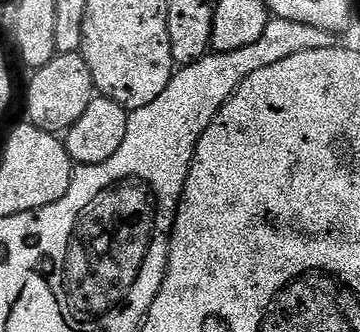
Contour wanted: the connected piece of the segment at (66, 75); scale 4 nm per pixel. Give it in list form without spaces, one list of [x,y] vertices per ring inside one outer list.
[[[59,53],[44,67],[33,70],[30,86],[26,89],[26,113],[29,124],[35,125],[38,129],[43,129],[45,133],[55,135],[65,134],[66,130],[84,115],[84,110],[88,107],[90,100],[96,96],[92,71],[88,71],[88,63],[82,58],[81,53]]]

